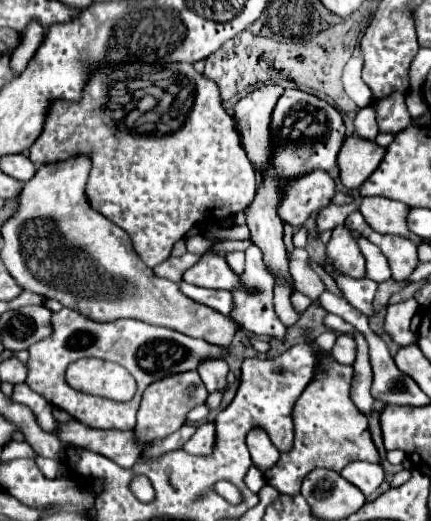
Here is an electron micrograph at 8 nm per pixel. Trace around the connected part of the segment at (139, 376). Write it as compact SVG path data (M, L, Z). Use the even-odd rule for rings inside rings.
M60 309L58 313L52 313L50 319L52 335L34 343L28 359L28 379L26 383L46 397L48 403L54 407L60 407L68 411L72 417L82 421L88 427L94 429L120 429L120 431L132 431L136 427L136 413L140 407L140 399L144 389L168 375L192 371L198 367L200 359L206 359L206 355L224 355L220 347L214 347L202 339L186 337L180 331L150 325L138 319L118 319L110 323L98 323L74 309ZM80 357L100 357L106 361L114 361L128 369L128 373L136 379L138 391L130 403L114 403L100 397L90 397L80 391L74 391L64 383L64 371L70 363L78 361ZM104 423L110 423L110 427L104 427Z

